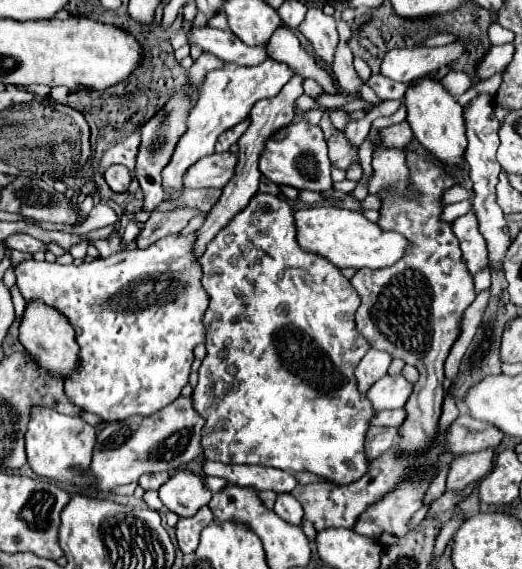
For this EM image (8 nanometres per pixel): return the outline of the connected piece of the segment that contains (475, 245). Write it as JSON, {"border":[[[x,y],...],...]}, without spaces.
{"border":[[[472,210],[464,216],[460,216],[454,224],[452,230],[456,238],[460,240],[460,250],[462,250],[462,260],[466,262],[468,270],[472,274],[488,268],[488,248],[484,244],[484,236],[480,236],[478,230],[478,220]]]}

